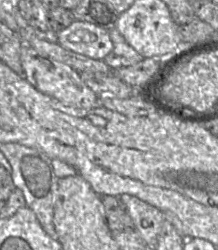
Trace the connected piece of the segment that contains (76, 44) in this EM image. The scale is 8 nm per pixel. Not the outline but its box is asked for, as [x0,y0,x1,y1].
[57,20,113,60]

